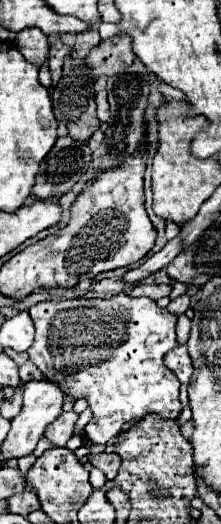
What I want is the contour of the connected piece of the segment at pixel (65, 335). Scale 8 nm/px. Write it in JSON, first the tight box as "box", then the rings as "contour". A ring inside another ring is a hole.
{"box":[27,292,179,444],"contour":[[[121,292],[107,300],[71,298],[63,302],[39,302],[29,308],[29,314],[35,324],[35,342],[27,350],[29,360],[45,374],[45,378],[59,382],[65,394],[85,398],[89,402],[89,408],[93,410],[93,418],[85,426],[89,440],[107,444],[119,434],[119,426],[137,422],[149,412],[157,412],[163,418],[179,416],[179,382],[177,376],[163,364],[165,352],[177,346],[177,316],[169,314],[167,308],[159,308],[149,298],[131,298]]]}

